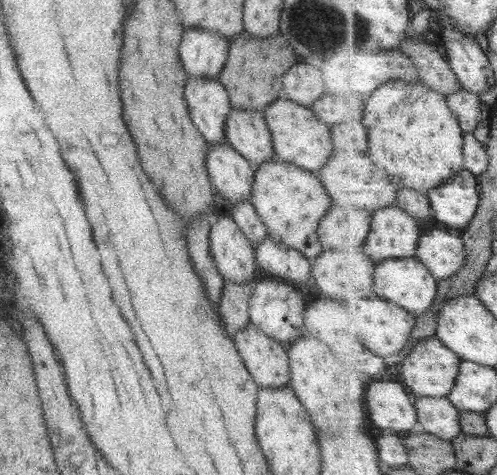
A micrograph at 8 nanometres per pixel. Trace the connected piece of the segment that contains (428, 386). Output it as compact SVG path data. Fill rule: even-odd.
M435 335L427 338L425 342L419 342L412 350L411 356L407 356L403 360L403 370L399 373L398 377L403 384L413 393L414 396L429 396L431 398L447 397L448 394L456 386L457 377L460 375L460 366L462 358L448 345L443 344Z

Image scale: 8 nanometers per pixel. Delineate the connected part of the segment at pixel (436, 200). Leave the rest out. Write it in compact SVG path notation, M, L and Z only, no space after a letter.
M465 169L439 188L427 192L435 211L435 221L452 229L465 230L477 214L481 202L481 184L477 175Z

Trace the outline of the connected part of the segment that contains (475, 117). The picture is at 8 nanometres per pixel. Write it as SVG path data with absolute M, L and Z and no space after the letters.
M462 90L447 97L448 105L460 120L461 128L467 134L475 132L481 122L481 98L479 95Z

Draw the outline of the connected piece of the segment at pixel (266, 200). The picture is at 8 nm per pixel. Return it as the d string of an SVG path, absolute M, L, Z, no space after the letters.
M276 158L265 160L253 172L253 184L248 200L263 221L271 240L298 250L303 256L307 256L310 262L313 256L321 252L315 230L321 216L327 212L331 198L325 194L316 174Z

